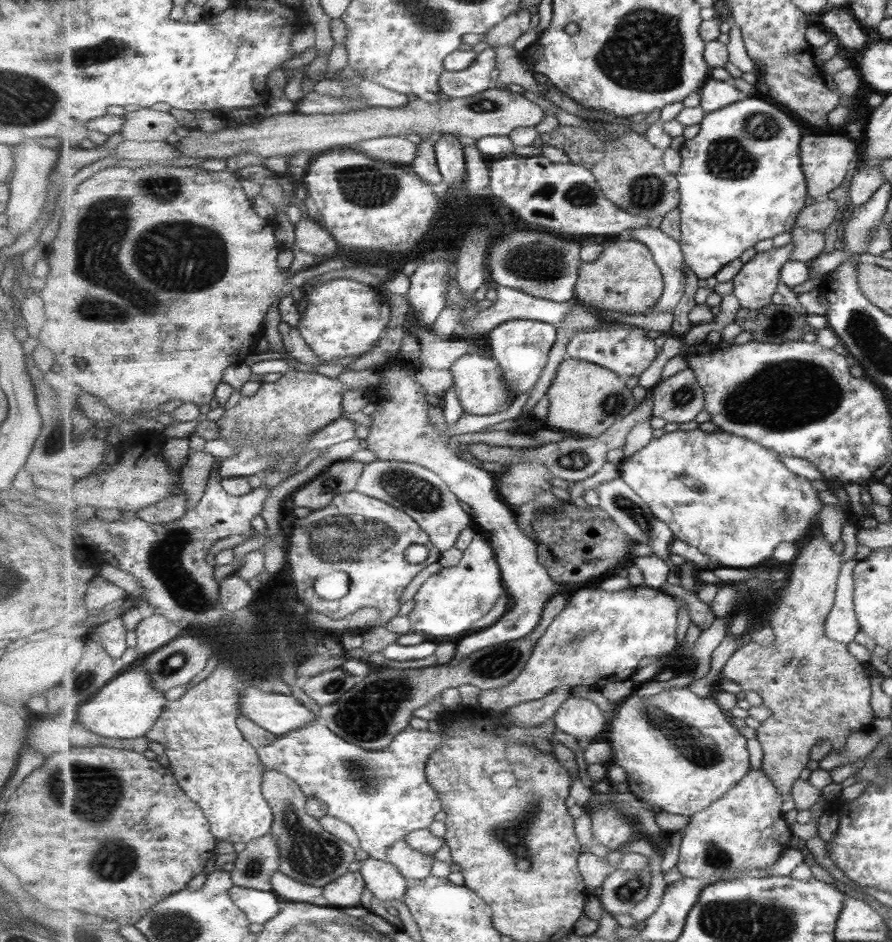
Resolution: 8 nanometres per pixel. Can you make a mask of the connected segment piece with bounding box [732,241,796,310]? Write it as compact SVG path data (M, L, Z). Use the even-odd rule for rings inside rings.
M795 242L783 247L773 247L767 252L758 252L732 280L734 295L743 307L759 310L769 306L777 286L782 283L781 271L791 261Z

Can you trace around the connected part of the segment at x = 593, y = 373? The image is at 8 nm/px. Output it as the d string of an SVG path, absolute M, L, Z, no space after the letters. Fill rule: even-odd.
M576 358L564 360L563 364L559 365L557 376L547 397L549 398L549 409L544 424L559 432L573 434L577 438L599 438L616 422L631 414L636 409L635 406L638 406L633 392L628 386L625 386L625 380L615 371Z

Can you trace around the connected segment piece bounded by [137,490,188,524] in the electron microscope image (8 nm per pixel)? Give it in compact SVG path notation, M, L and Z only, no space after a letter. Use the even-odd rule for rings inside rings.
M181 490L178 494L164 498L159 504L140 510L137 516L151 524L167 524L174 520L181 520L188 511L187 506L187 498Z

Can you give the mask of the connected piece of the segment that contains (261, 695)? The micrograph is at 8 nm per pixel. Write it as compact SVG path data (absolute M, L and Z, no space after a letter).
M245 688L241 695L241 716L283 737L311 725L318 717L292 695Z

